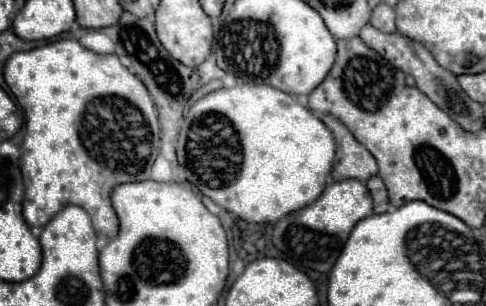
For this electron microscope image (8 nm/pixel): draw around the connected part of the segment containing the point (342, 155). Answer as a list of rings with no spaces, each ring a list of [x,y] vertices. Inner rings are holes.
[[[322,114],[322,122],[330,128],[330,132],[336,138],[338,150],[336,150],[336,162],[332,168],[334,180],[348,180],[356,178],[366,182],[370,176],[378,172],[374,156],[350,134],[350,130],[332,114]]]

